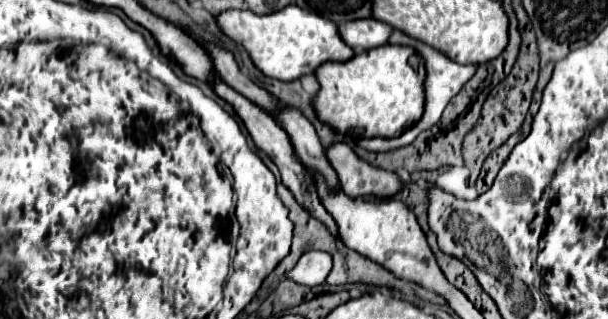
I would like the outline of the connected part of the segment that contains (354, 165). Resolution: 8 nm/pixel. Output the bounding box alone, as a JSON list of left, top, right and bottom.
[327,143,403,197]

